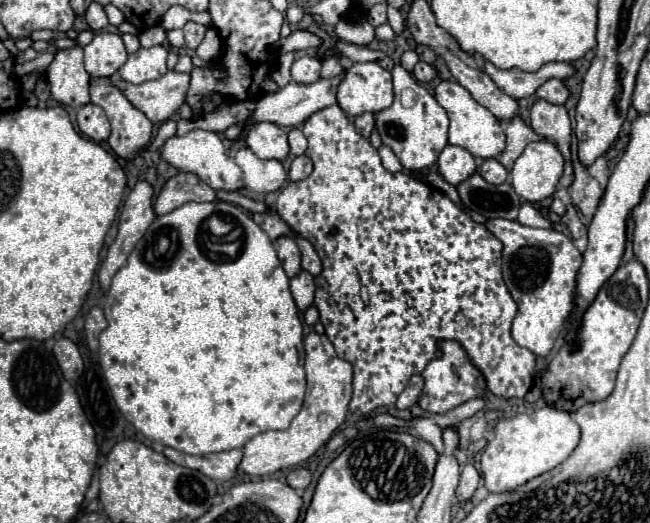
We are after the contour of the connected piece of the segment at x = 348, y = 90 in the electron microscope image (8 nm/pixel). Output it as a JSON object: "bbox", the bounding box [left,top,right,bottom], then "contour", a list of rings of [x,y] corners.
{"bbox":[338,62,392,118],"contour":[[[374,62],[352,64],[338,86],[338,106],[352,118],[364,112],[380,112],[392,100],[392,74]]]}

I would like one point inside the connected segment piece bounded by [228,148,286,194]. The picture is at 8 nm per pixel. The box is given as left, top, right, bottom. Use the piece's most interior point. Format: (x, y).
(262, 176)

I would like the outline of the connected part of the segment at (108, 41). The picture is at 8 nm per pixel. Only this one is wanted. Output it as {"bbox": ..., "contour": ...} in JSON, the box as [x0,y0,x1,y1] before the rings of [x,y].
{"bbox":[84,32,126,78],"contour":[[[100,32],[94,40],[84,46],[84,66],[94,78],[110,78],[126,62],[126,48],[120,34]]]}

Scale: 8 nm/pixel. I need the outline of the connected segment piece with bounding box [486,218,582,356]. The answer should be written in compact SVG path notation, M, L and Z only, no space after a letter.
M504 218L488 220L486 228L504 244L502 274L514 302L518 304L518 312L512 322L512 338L536 356L548 356L554 342L564 332L568 314L574 308L572 294L582 254L572 244L572 238L556 230L530 228Z

